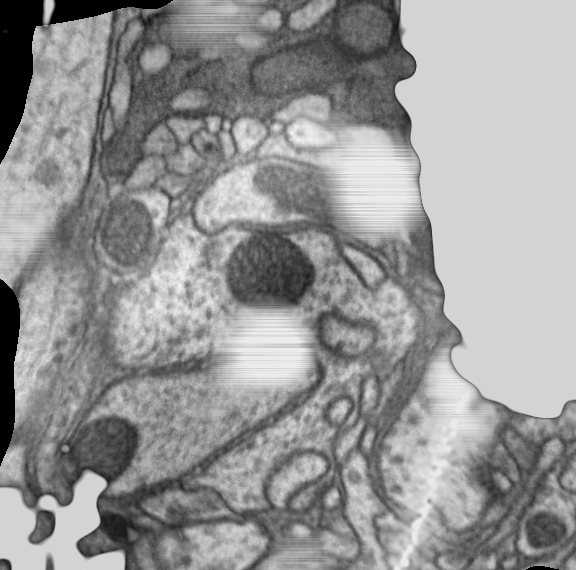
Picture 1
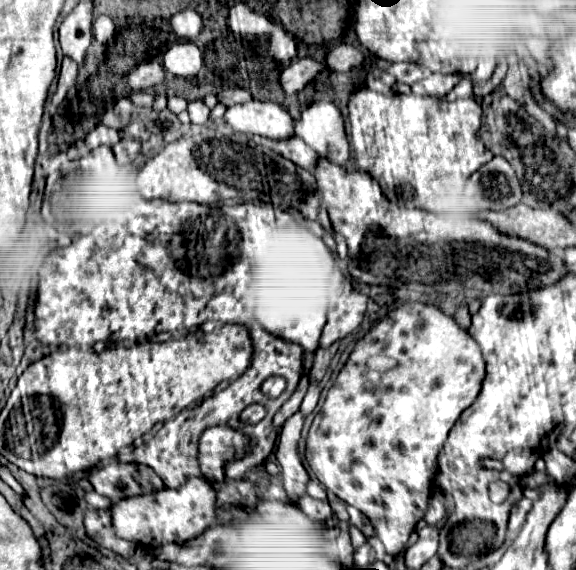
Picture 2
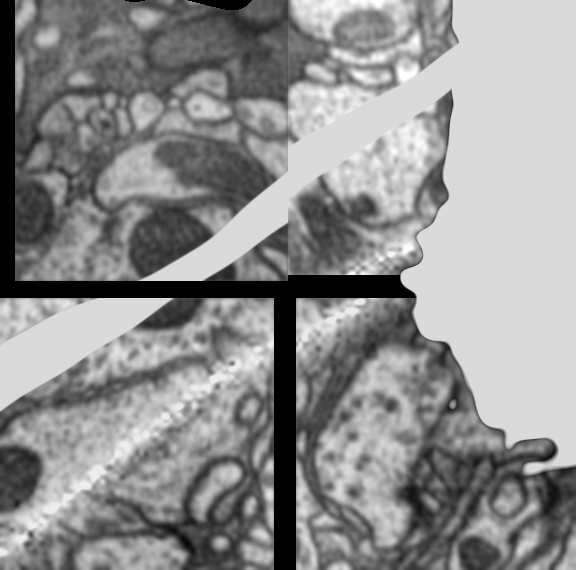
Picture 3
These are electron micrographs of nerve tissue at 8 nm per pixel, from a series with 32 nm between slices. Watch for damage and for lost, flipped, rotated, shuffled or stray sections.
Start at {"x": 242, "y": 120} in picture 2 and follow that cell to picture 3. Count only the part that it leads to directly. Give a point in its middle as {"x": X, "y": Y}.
{"x": 201, "y": 107}

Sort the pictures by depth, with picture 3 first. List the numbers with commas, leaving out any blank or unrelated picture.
3, 1, 2

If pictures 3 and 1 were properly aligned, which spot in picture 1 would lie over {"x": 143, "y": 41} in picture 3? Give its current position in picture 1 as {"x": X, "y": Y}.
{"x": 249, "y": 64}

